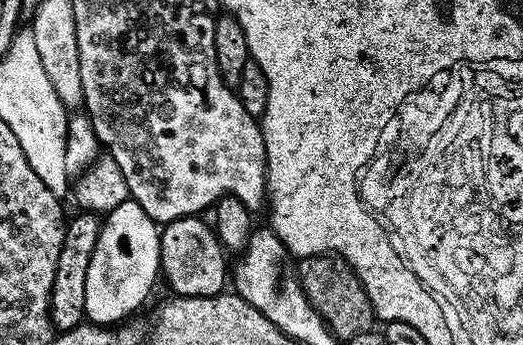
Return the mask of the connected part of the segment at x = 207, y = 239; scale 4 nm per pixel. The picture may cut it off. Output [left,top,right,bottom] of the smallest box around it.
[160,215,228,296]

